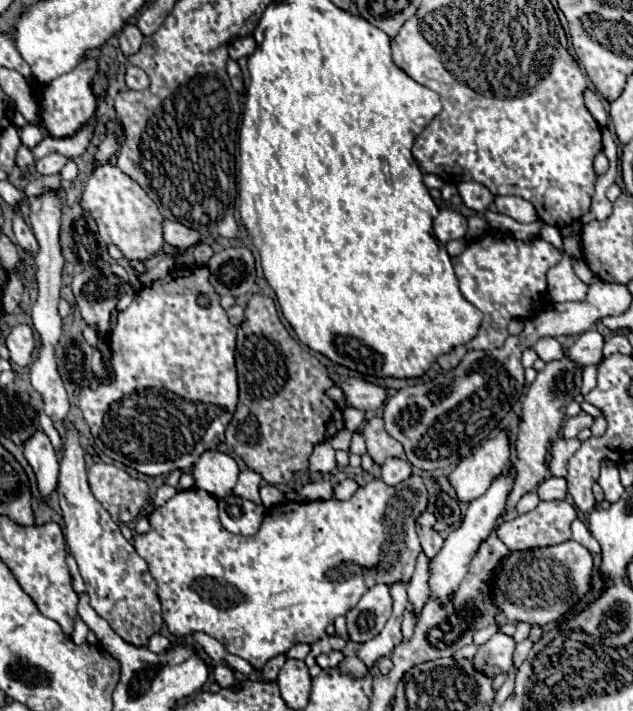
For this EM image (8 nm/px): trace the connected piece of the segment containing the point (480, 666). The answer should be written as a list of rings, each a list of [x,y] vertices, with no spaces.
[[[502,633],[492,635],[484,645],[478,647],[476,655],[472,657],[472,665],[476,671],[484,671],[484,675],[498,675],[508,673],[512,667],[512,653],[514,653],[514,639]]]

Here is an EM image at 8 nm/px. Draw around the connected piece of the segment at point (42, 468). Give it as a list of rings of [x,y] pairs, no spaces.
[[[36,429],[28,443],[24,443],[24,457],[36,473],[40,495],[48,499],[58,483],[58,457],[52,449],[48,435],[42,429]]]

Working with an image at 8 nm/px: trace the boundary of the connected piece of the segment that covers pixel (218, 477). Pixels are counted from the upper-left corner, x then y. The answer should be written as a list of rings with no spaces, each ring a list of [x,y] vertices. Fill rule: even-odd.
[[[204,451],[204,455],[194,463],[192,475],[196,487],[208,491],[216,499],[230,497],[238,479],[236,461],[220,451]]]

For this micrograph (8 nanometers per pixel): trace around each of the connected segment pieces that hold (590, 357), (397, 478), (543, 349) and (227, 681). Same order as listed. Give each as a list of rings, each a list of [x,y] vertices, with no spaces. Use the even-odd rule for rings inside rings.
[[[590,329],[578,337],[578,341],[568,349],[568,355],[580,367],[588,367],[602,359],[602,347],[604,347],[604,337],[596,329]]]
[[[386,459],[382,465],[382,481],[386,485],[400,485],[404,479],[412,475],[412,465],[402,459]]]
[[[542,337],[542,339],[538,339],[536,345],[534,345],[534,351],[536,351],[538,357],[540,357],[542,361],[546,361],[546,363],[562,357],[562,345],[560,345],[556,339],[552,339],[552,337]]]
[[[216,665],[214,679],[218,681],[220,687],[234,687],[234,685],[238,685],[238,679],[234,677],[234,671],[228,665]]]

